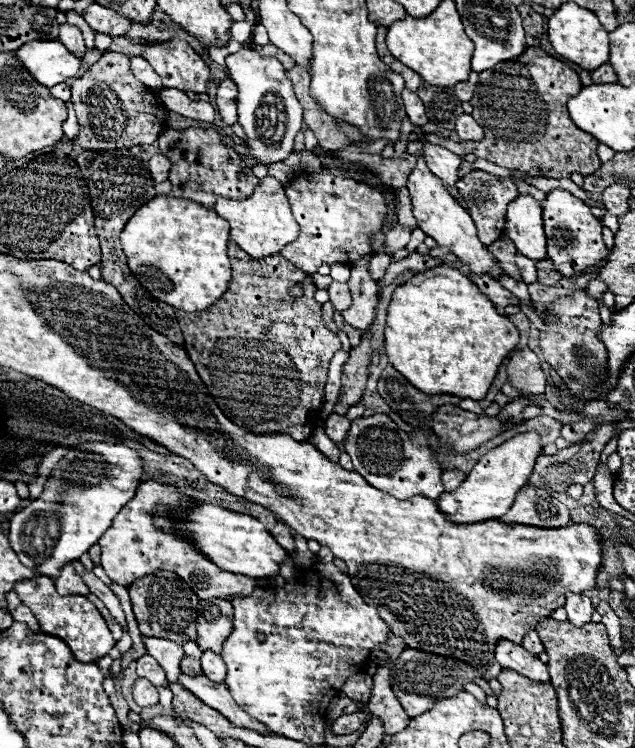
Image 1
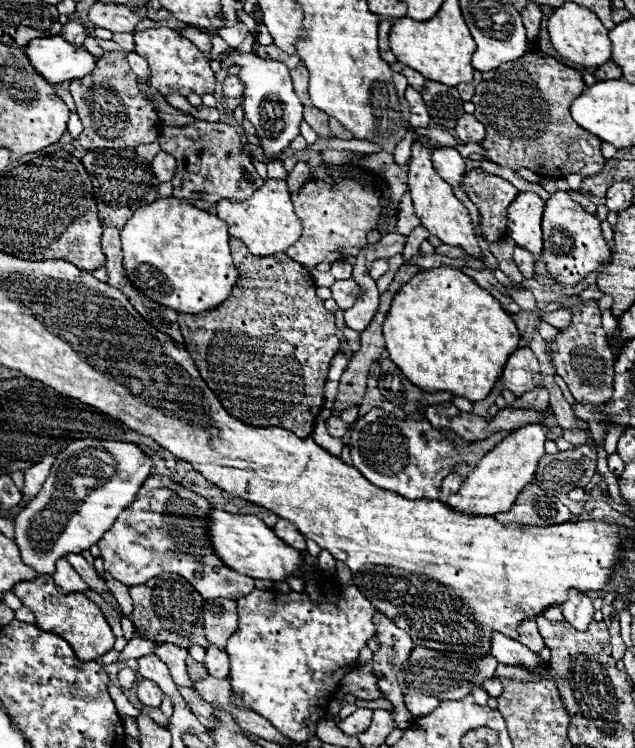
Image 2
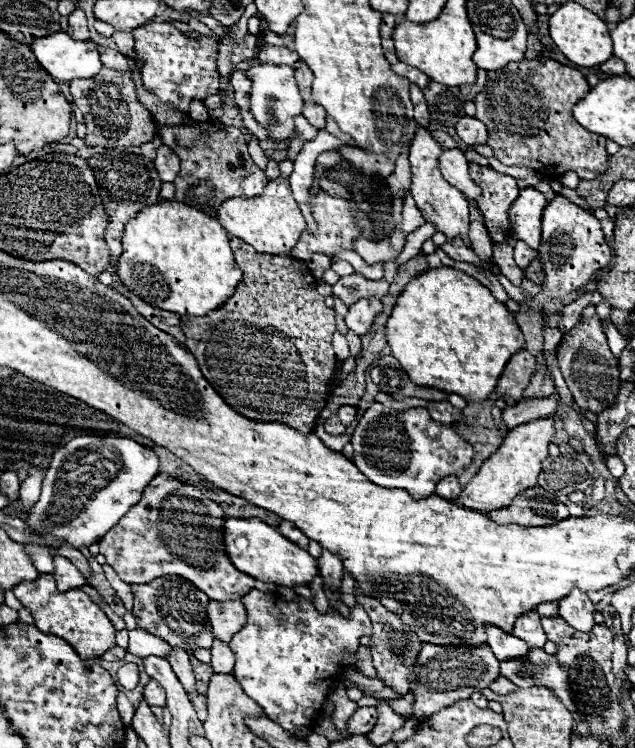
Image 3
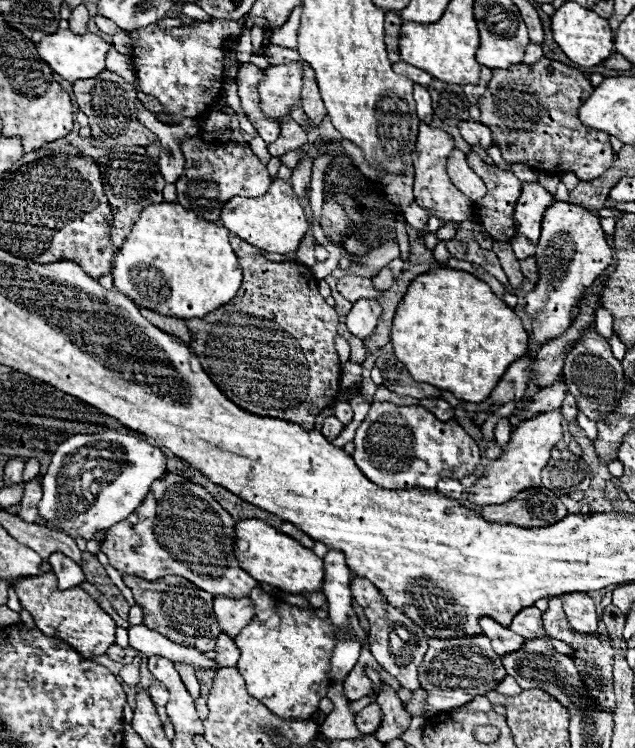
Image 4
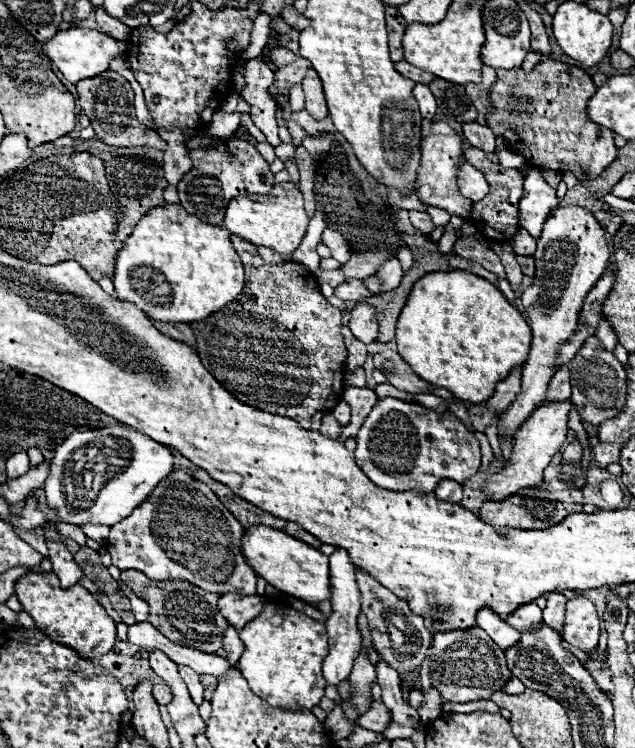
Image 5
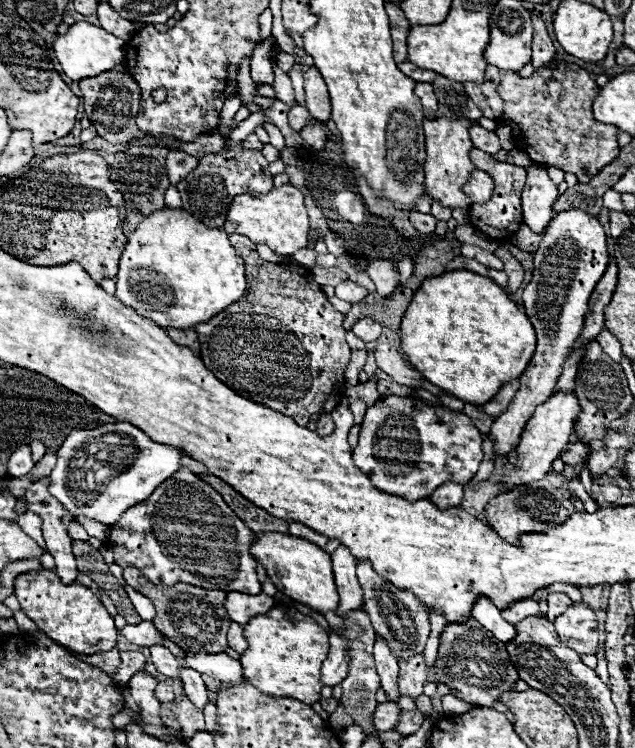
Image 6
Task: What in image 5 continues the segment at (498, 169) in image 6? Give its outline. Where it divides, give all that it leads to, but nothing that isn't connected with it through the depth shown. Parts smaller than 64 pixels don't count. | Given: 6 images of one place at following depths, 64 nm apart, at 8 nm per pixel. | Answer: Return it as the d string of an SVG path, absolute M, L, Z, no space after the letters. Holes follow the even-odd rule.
M468 148L464 152L468 164L476 166L488 180L490 184L490 194L488 198L475 202L472 207L472 224L476 228L480 228L488 238L494 240L510 240L516 232L518 232L518 200L522 198L522 182L524 176L520 174L518 168L504 168L500 164L494 164L486 158L484 152L480 152L480 148Z

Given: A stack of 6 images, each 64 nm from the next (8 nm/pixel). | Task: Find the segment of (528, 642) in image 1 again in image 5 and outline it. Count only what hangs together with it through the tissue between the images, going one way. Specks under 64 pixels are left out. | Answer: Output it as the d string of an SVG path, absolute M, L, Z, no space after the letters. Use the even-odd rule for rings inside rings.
M530 602L530 604L518 606L512 614L508 614L506 622L510 626L514 626L516 630L524 630L524 628L530 628L530 626L536 626L538 622L542 622L542 610L534 602Z

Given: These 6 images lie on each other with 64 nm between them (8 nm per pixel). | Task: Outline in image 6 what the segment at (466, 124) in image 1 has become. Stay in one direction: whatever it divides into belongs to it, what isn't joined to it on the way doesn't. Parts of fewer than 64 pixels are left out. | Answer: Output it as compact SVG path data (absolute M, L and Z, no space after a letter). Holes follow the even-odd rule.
M478 124L470 128L470 138L472 138L472 142L474 142L476 148L480 148L480 150L484 150L488 154L496 154L496 152L502 150L498 136L494 132L478 126Z

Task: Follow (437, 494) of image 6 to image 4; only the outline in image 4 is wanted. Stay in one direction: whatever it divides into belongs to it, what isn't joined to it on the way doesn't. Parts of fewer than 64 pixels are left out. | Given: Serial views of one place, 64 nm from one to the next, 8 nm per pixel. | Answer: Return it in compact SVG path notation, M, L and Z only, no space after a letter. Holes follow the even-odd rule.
M444 478L444 480L440 480L438 486L436 486L436 490L438 490L440 494L448 496L448 498L454 498L454 500L460 500L460 496L462 496L462 484L460 484L458 480L454 480L454 478Z

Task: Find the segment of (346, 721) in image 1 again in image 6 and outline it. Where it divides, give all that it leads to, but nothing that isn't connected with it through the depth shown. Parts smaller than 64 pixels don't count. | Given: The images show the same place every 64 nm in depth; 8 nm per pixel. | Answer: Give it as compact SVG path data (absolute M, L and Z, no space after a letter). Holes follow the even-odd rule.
M384 702L374 712L374 726L380 732L394 730L394 726L398 724L398 718L400 718L400 706L398 706L398 702Z

